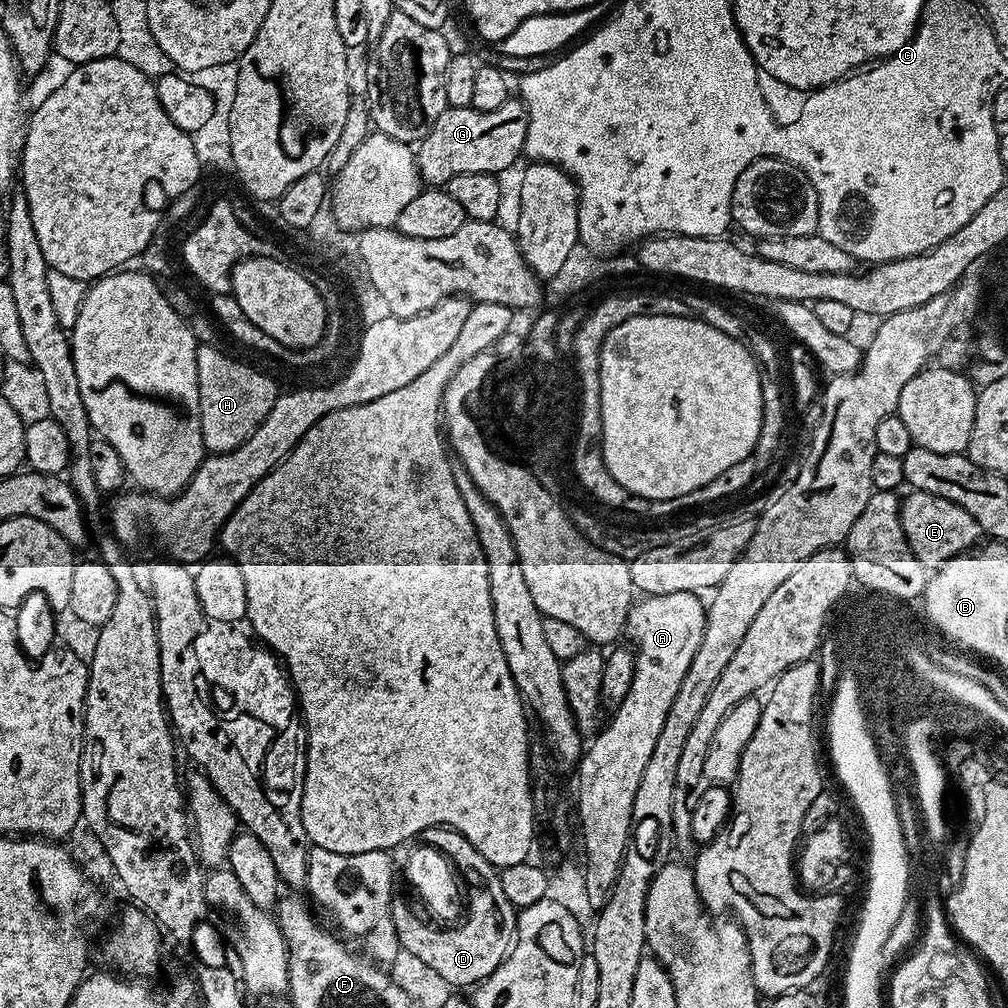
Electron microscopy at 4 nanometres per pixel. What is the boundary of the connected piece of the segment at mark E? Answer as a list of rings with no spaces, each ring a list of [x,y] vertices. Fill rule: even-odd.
[[[912,490],[907,494],[909,496],[905,495],[900,501],[902,530],[906,534],[906,542],[912,547],[912,553],[923,562],[925,569],[935,569],[981,543],[982,533],[978,522],[974,522],[974,518],[970,518],[962,506],[929,492]]]

